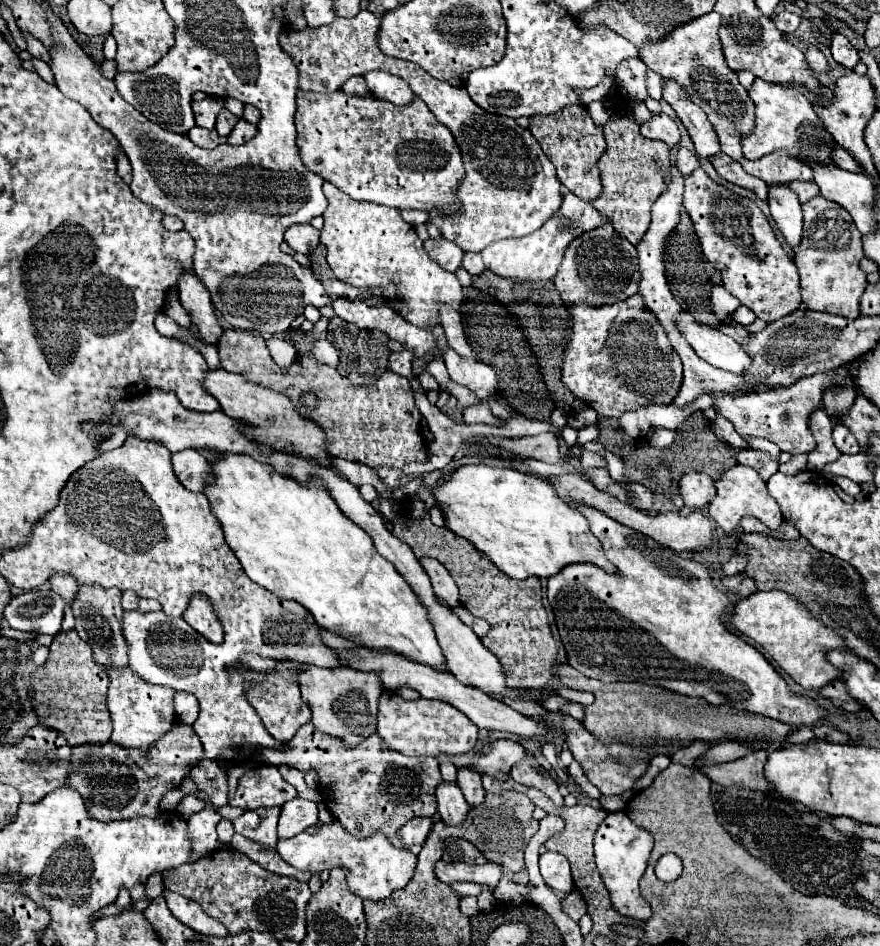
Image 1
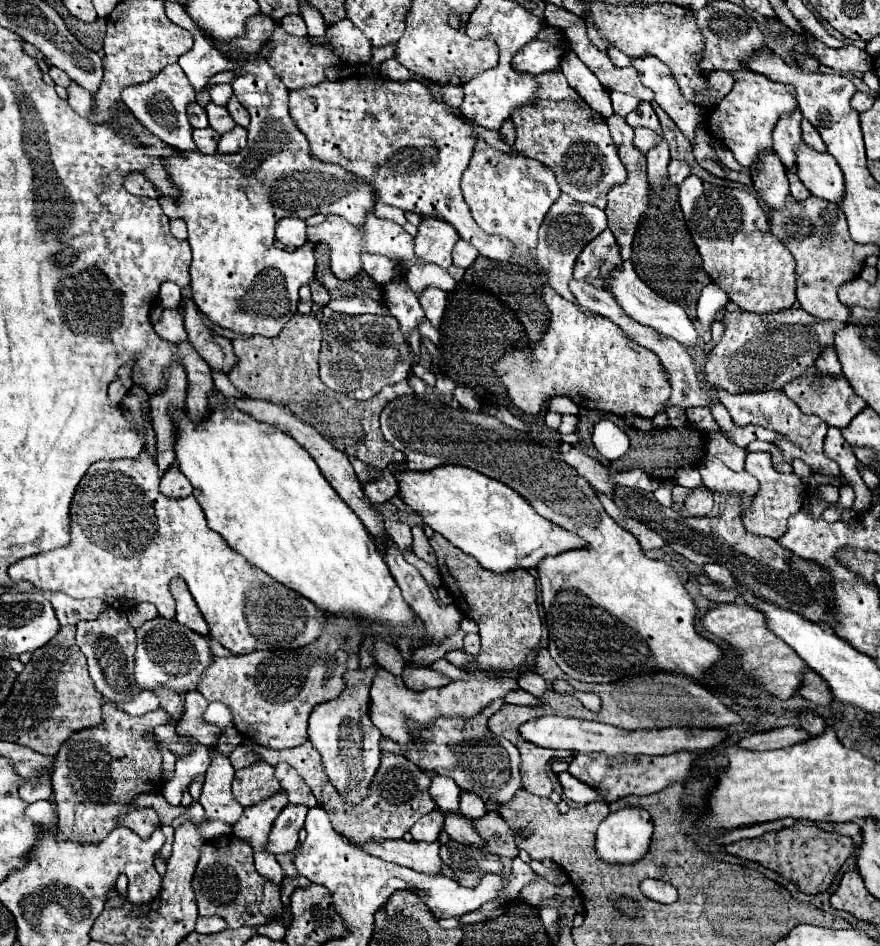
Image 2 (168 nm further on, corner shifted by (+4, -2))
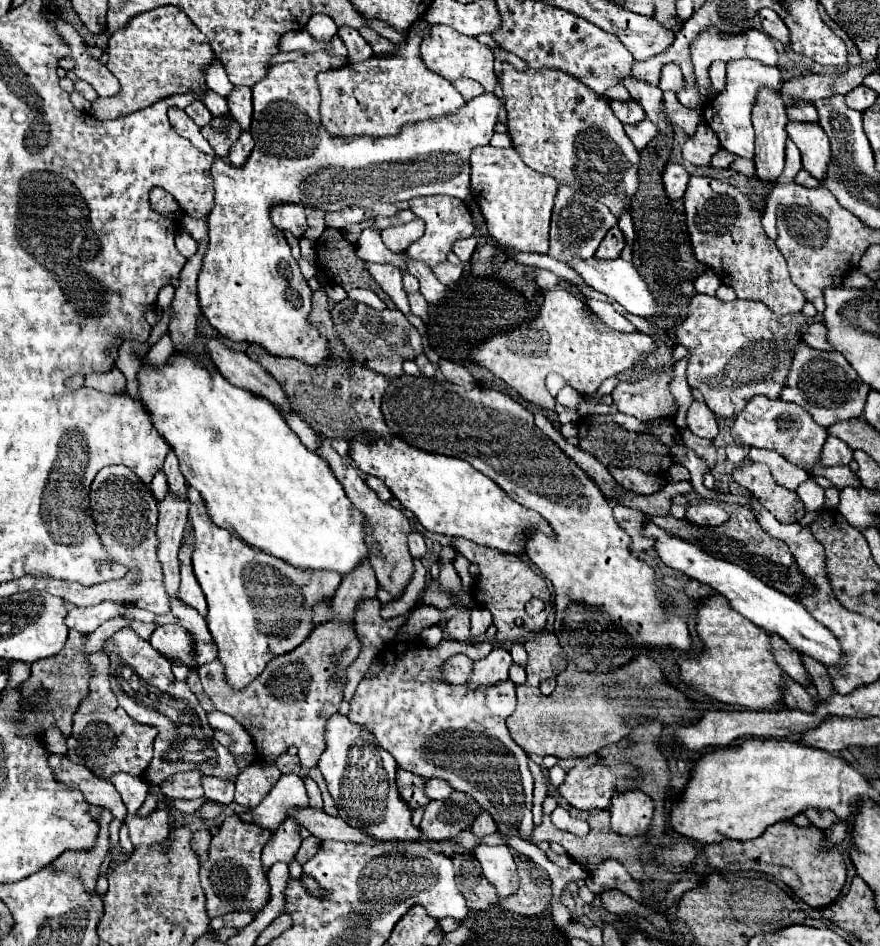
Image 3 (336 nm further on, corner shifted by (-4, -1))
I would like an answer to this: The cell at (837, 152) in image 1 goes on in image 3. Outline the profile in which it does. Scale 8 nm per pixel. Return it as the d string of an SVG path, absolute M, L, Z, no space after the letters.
M788 103L788 119L818 123L818 113L814 103Z

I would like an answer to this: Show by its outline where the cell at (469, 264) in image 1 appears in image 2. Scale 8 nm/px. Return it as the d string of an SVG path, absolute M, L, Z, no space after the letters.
M458 240L456 246L454 246L454 252L452 252L454 264L456 264L458 268L464 268L464 270L470 268L478 256L480 256L478 250L476 250L470 242L466 242L466 240Z

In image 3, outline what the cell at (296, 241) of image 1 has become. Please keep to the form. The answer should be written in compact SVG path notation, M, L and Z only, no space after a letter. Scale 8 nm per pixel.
M278 203L270 209L272 223L282 229L290 231L294 237L300 237L306 229L306 215L300 203Z

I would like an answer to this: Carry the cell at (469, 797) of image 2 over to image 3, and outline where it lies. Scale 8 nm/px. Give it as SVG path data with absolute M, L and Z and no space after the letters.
M480 813L478 815L478 819L472 823L472 827L470 827L470 831L476 835L476 837L486 837L486 835L492 835L492 833L496 833L496 823L492 821L492 817L490 817L490 813Z

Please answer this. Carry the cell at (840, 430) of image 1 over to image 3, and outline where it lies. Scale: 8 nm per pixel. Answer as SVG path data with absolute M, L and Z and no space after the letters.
M828 437L820 455L820 463L826 467L830 465L834 467L834 465L848 465L850 461L852 461L852 449L844 441L836 437Z

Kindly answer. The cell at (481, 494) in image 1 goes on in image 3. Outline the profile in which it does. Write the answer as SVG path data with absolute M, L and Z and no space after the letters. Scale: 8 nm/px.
M366 435L352 439L348 453L360 471L382 479L402 507L410 509L424 529L432 533L466 537L474 543L506 553L522 551L526 529L536 529L546 535L552 533L550 525L536 511L530 511L506 497L490 477L482 475L462 459L422 451L400 437L392 437L390 443L386 443L384 439L374 441L374 437Z

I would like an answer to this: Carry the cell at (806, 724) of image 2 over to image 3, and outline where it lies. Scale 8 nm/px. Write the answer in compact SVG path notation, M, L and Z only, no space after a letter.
M786 673L782 675L784 683L786 683L786 691L782 693L782 701L790 707L790 709L802 709L802 711L814 711L816 699L796 681L792 681Z

